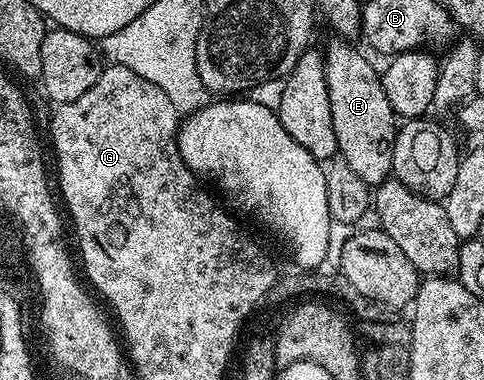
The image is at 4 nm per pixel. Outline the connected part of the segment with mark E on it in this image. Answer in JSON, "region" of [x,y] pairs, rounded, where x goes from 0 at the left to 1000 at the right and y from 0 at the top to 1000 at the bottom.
{"region":[[[702,97],[682,100],[682,113],[667,124],[671,150],[671,211],[676,213],[676,255],[684,266],[684,329],[692,339],[692,371],[702,416],[725,434],[736,463],[764,487],[781,487],[806,468],[812,445],[812,395],[816,361],[824,342],[822,305],[812,300],[800,266],[800,245],[791,245],[791,224],[781,179],[771,179],[742,137],[729,126],[727,111]]]}

